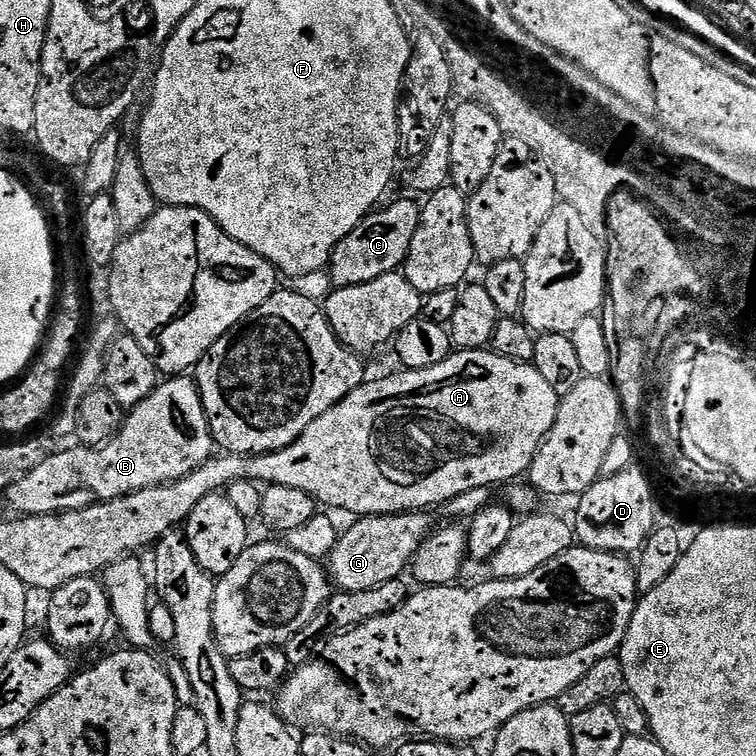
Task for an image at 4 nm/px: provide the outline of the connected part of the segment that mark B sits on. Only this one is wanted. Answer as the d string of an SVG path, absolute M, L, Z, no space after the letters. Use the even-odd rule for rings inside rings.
M180 374L165 380L168 381L159 383L142 403L125 415L123 424L112 439L99 446L59 449L28 473L21 475L12 488L12 508L16 511L13 513L20 514L26 510L30 516L54 516L57 512L77 512L101 501L121 500L143 488L158 488L161 484L187 480L192 473L199 472L202 465L214 456L212 436L208 433L210 417L204 399L199 394L195 379L191 377Z

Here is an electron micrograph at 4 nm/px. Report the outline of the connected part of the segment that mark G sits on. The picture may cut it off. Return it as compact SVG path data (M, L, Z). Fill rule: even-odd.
M427 515L361 516L352 522L356 524L346 530L344 528L326 560L326 568L335 587L341 592L361 592L401 579L412 563L412 556L419 550L421 541L429 535L430 527L424 516Z

